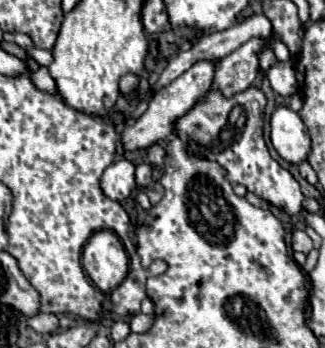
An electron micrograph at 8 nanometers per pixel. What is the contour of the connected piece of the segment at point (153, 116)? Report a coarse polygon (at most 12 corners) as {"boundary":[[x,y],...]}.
{"boundary":[[197,60],[155,92],[123,132],[125,150],[165,140],[213,84],[215,60]]}

